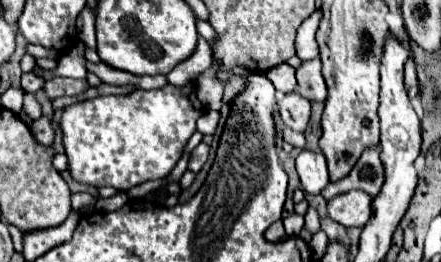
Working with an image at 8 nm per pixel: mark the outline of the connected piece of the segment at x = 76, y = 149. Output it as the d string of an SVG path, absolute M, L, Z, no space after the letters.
M172 84L160 90L136 90L124 96L98 96L68 106L60 124L70 174L74 180L94 188L112 186L124 192L146 180L166 178L196 132L196 120L202 112L204 106L194 94L184 94L184 90Z

